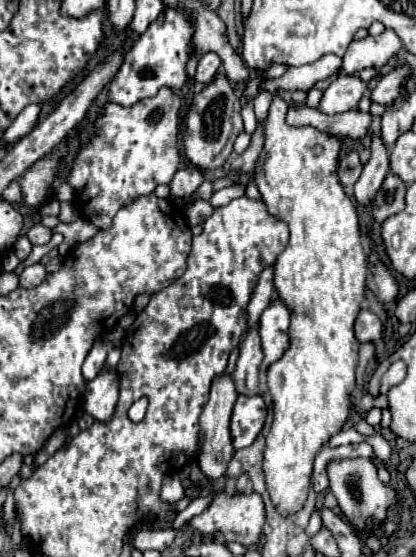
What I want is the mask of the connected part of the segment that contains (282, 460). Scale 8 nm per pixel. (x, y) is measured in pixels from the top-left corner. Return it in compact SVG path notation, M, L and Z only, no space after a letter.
M275 95L273 103L269 107L269 117L265 121L265 145L263 145L263 151L259 155L259 161L257 161L257 167L255 167L255 175L253 175L253 179L255 179L255 183L257 183L259 191L261 191L261 199L269 207L271 215L277 215L279 219L283 219L289 225L289 231L291 231L289 245L285 247L285 251L275 261L275 289L277 289L279 297L287 303L287 307L291 311L291 327L289 327L289 347L285 349L281 359L271 363L269 369L267 369L267 387L269 387L269 393L273 397L273 425L271 425L271 431L267 435L267 447L265 447L265 459L263 459L267 491L271 495L271 501L273 501L275 509L281 515L293 515L293 513L303 509L303 503L305 503L309 487L311 487L311 469L313 469L313 459L315 459L317 451L335 433L339 433L341 427L345 425L345 421L349 419L351 393L355 389L355 369L357 369L357 363L359 363L359 341L353 335L353 323L355 323L355 317L361 311L361 303L365 299L365 279L367 279L367 271L369 271L367 255L365 255L365 249L363 249L363 243L361 243L361 231L359 231L355 205L347 197L347 193L343 191L343 185L339 183L339 177L337 177L337 161L339 161L341 143L339 143L337 137L321 133L321 131L317 131L313 127L291 127L291 125L287 125L287 121L285 121L287 107L289 107L289 103L283 101L281 95Z

